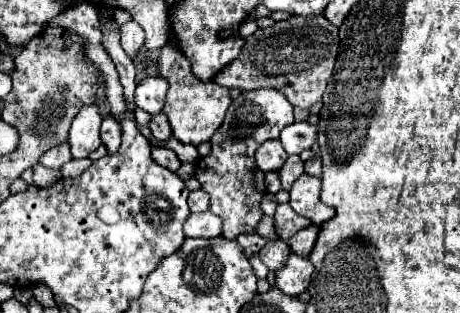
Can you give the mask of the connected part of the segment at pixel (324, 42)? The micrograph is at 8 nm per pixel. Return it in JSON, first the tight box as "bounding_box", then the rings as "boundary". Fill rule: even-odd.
{"bounding_box":[215,16,339,110],"boundary":[[[293,16],[289,20],[277,22],[273,28],[259,28],[255,34],[247,36],[247,46],[243,54],[225,66],[215,82],[225,88],[257,90],[275,88],[281,90],[291,106],[307,110],[321,102],[327,80],[335,66],[339,50],[339,28],[333,26],[325,16]]]}

